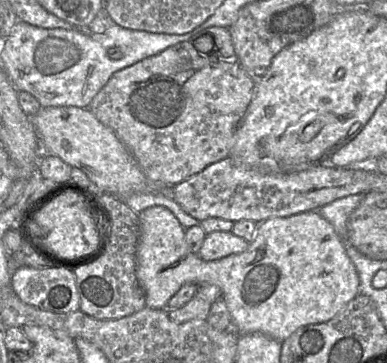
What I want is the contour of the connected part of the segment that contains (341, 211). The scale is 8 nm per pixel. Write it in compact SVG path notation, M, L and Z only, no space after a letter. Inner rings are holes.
M353 194L350 196L346 196L343 198L339 198L336 199L334 201L332 201L331 203L328 203L326 205L324 205L323 207L321 207L319 210L319 213L325 218L327 219L334 227L335 231L337 232L337 234L343 239L343 241L345 240L349 240L350 244L352 245L353 249L356 251L356 248L354 247L354 245L351 243L350 239L349 239L349 228L348 228L348 221L349 221L349 217L351 215L351 213L354 211L354 209L360 204L360 202L363 200L363 195L364 194Z

